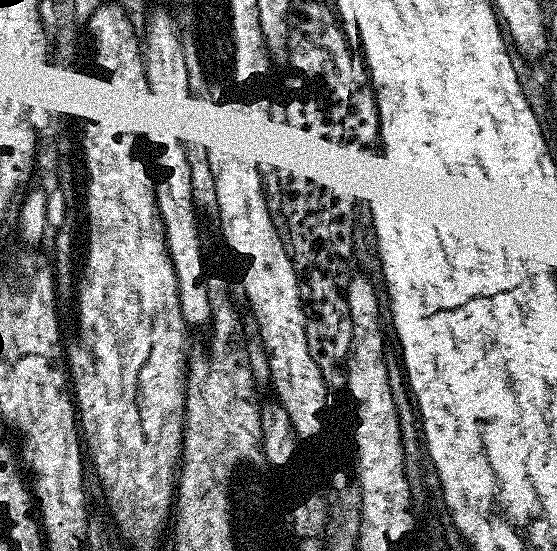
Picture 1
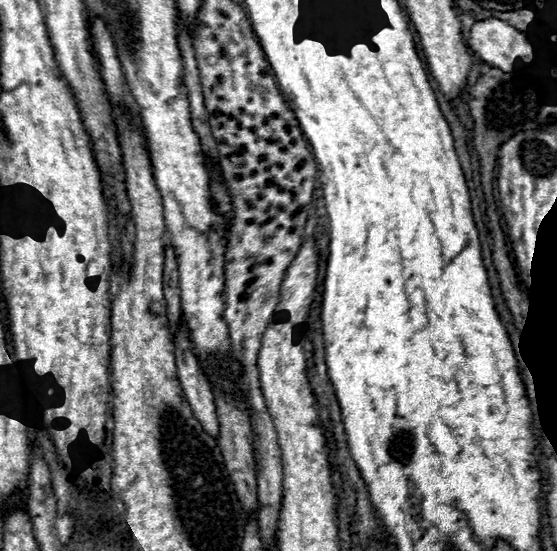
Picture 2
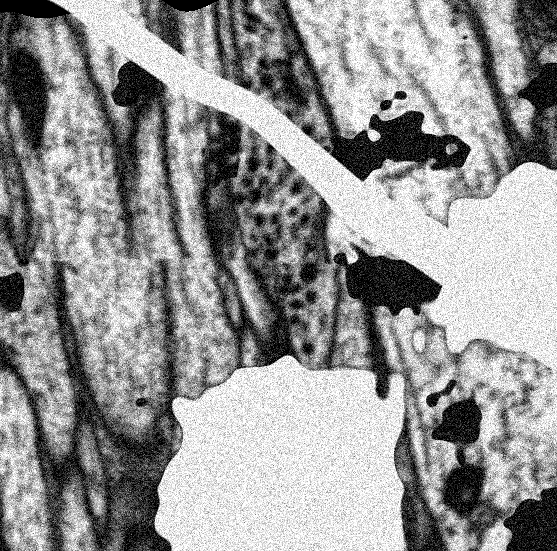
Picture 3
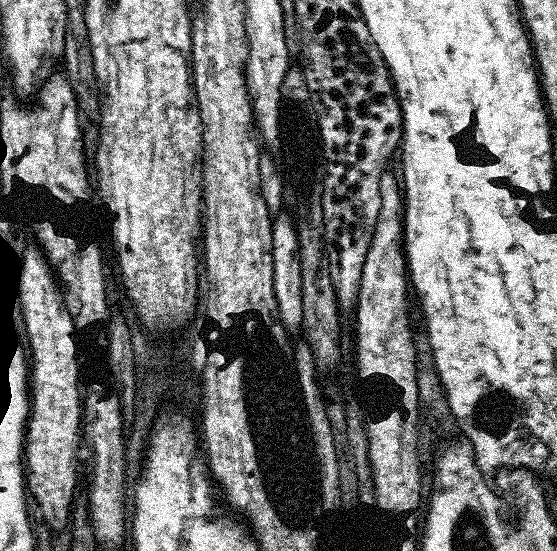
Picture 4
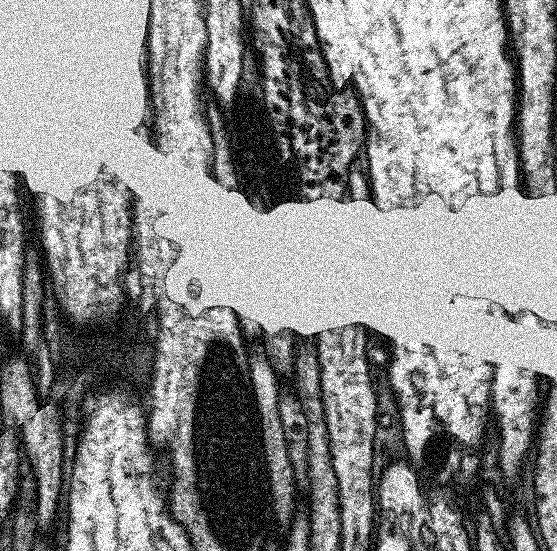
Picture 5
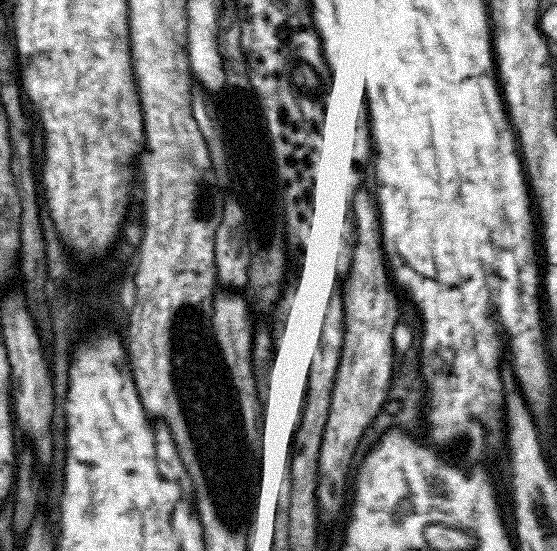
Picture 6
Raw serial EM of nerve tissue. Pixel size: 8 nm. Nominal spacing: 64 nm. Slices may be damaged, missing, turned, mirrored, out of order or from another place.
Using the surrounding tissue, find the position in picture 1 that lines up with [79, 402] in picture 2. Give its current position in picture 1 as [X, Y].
[145, 441]

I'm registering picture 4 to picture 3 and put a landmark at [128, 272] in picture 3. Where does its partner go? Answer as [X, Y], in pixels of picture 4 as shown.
[168, 185]

